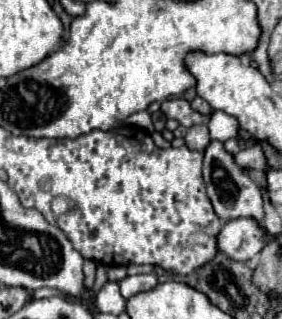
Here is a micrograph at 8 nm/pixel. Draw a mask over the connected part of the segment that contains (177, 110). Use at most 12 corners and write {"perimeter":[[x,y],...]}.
{"perimeter":[[183,98],[161,102],[161,112],[183,126],[209,122]]}

